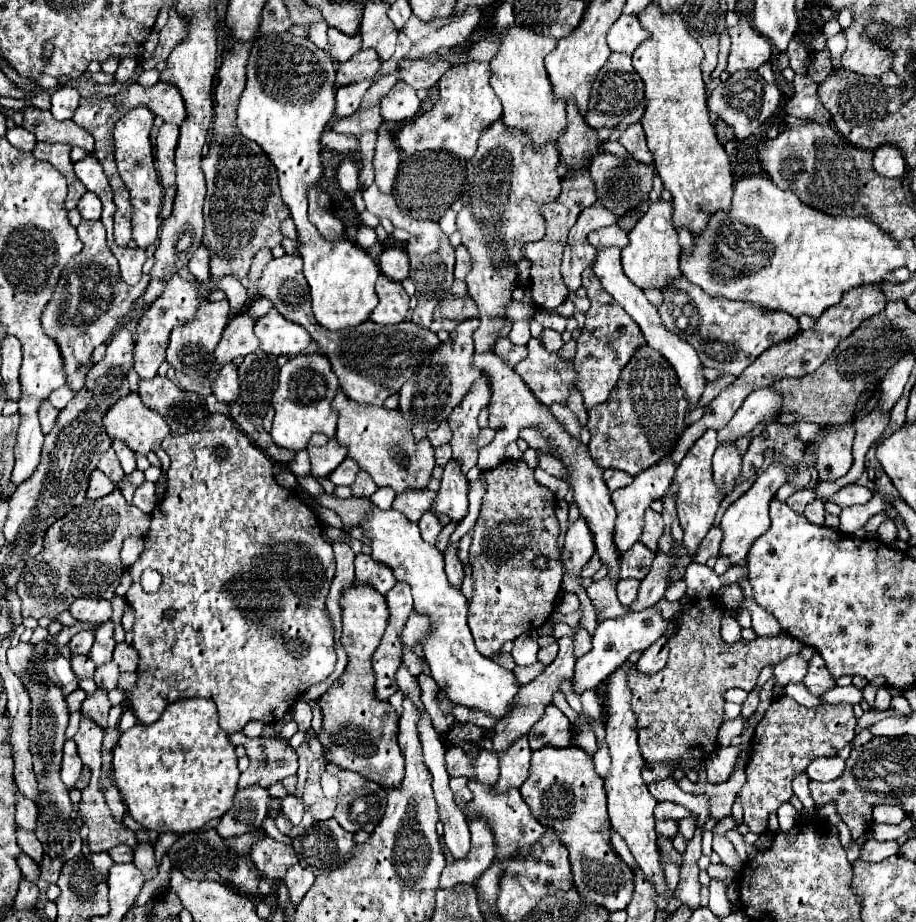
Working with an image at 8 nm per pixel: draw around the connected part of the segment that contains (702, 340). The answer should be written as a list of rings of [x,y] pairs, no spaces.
[[[682,274],[662,288],[662,298],[664,302],[658,308],[658,314],[666,330],[688,340],[700,352],[698,356],[706,368],[716,368],[734,376],[750,366],[766,348],[778,344],[778,340],[786,340],[800,332],[798,320],[786,312],[764,310],[756,304],[734,302],[722,296],[714,298],[688,282]]]

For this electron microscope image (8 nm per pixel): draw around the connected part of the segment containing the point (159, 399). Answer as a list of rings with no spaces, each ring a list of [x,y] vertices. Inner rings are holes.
[[[166,376],[140,380],[138,394],[146,406],[158,410],[166,418],[172,434],[194,432],[202,428],[210,416],[200,394],[180,390]]]

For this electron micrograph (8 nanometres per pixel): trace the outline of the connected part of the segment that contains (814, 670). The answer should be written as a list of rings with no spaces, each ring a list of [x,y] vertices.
[[[814,654],[808,662],[808,672],[804,676],[804,686],[814,694],[814,696],[820,696],[824,694],[826,690],[834,688],[834,680],[828,672],[828,668],[824,666],[824,660],[820,654]]]

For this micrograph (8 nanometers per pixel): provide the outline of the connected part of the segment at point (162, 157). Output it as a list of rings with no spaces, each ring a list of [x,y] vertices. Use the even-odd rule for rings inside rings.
[[[164,122],[160,126],[158,138],[156,138],[156,170],[164,186],[164,206],[162,206],[162,218],[168,218],[174,206],[176,198],[176,182],[174,182],[174,150],[178,144],[178,126]]]

